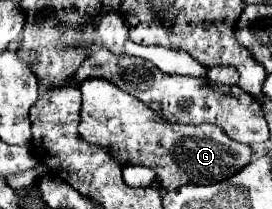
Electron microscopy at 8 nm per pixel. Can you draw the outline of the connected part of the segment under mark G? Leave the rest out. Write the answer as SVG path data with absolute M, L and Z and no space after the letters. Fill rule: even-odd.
M87 79L81 83L83 103L81 103L81 123L79 123L79 135L91 143L91 145L103 145L111 149L111 157L119 165L143 165L151 167L163 181L163 187L177 189L187 183L195 185L207 185L221 179L231 177L239 169L243 169L249 163L249 157L253 155L253 149L249 145L235 143L229 139L229 135L215 125L179 125L179 123L167 123L167 119L159 119L143 101L135 99L133 95L127 95L113 83L105 79Z

